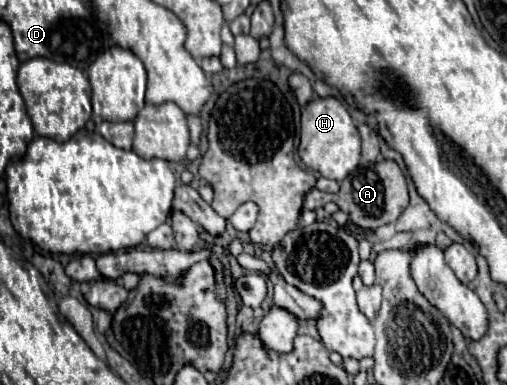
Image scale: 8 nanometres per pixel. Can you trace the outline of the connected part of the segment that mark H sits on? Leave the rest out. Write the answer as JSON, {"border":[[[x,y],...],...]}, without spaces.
{"border":[[[337,98],[311,100],[301,114],[299,156],[305,166],[331,180],[345,180],[359,164],[359,132]]]}

